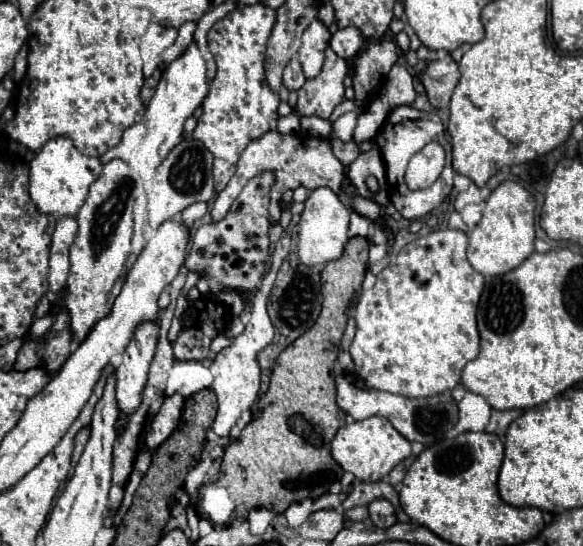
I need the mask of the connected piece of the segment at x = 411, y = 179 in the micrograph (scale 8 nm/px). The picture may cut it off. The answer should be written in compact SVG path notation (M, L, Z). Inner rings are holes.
M429 143L423 151L423 157L413 157L409 161L407 173L405 173L405 183L411 189L425 189L435 179L439 179L443 165L445 165L445 151L437 143Z

